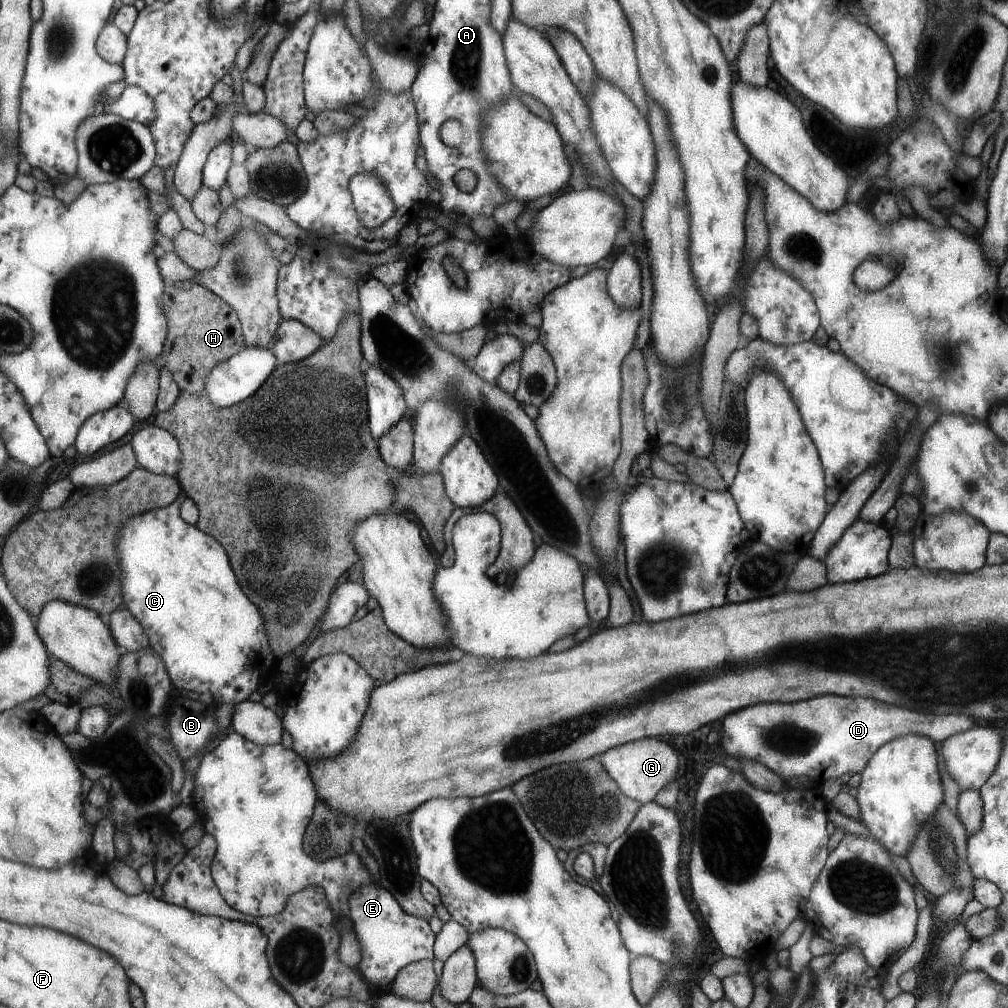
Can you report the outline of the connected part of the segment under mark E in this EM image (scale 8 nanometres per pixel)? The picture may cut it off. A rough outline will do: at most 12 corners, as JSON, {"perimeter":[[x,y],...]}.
{"perimeter":[[389,891],[348,900],[361,953],[355,969],[388,987],[408,964],[433,961],[436,935]]}

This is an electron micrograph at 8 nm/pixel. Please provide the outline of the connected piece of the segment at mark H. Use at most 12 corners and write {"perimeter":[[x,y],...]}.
{"perimeter":[[166,283],[163,368],[201,394],[246,348],[240,316],[204,286]]}

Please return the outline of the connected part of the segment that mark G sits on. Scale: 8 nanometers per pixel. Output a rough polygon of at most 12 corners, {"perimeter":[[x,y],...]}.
{"perimeter":[[657,737],[598,758],[625,796],[653,802],[678,779],[678,752]]}

